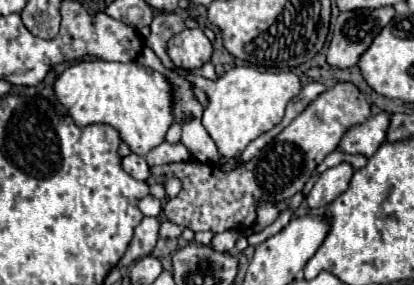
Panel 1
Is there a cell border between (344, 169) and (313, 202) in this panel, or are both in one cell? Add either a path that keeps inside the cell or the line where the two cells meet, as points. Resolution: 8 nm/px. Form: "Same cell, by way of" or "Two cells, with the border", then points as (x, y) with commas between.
Same cell, by way of (319, 184)

